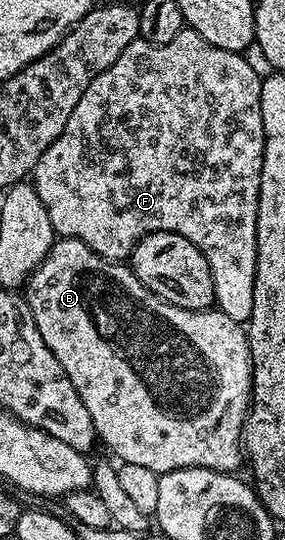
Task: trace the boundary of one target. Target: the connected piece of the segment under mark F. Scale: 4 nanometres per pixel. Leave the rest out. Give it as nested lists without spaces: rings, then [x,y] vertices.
[[[185,28],[178,32],[178,36],[174,36],[174,40],[170,40],[170,44],[162,44],[155,46],[143,40],[131,42],[126,48],[126,52],[122,52],[122,56],[118,56],[118,60],[114,60],[114,64],[110,64],[110,68],[106,68],[95,78],[90,84],[90,88],[86,88],[86,92],[82,92],[82,100],[78,100],[78,104],[74,104],[74,112],[70,112],[70,120],[66,120],[66,128],[62,128],[62,136],[58,136],[58,140],[54,140],[54,144],[50,144],[50,148],[46,148],[46,152],[42,152],[42,156],[38,160],[34,171],[34,185],[38,192],[38,200],[42,200],[42,204],[46,204],[46,216],[50,216],[50,224],[55,228],[57,235],[61,238],[77,238],[82,240],[82,244],[86,244],[94,252],[98,252],[98,256],[109,260],[128,260],[132,257],[132,249],[145,238],[147,234],[154,232],[174,232],[178,236],[186,236],[186,240],[190,240],[197,248],[206,256],[206,260],[210,264],[210,272],[214,276],[214,284],[216,285],[215,305],[226,316],[230,316],[230,320],[247,324],[250,320],[250,312],[254,308],[254,276],[256,275],[256,221],[258,220],[258,196],[260,195],[260,181],[262,180],[262,160],[264,159],[264,125],[262,124],[262,74],[259,74],[250,63],[244,59],[243,53],[234,50],[223,50],[214,44],[210,44],[202,37],[199,32],[191,28]]]

